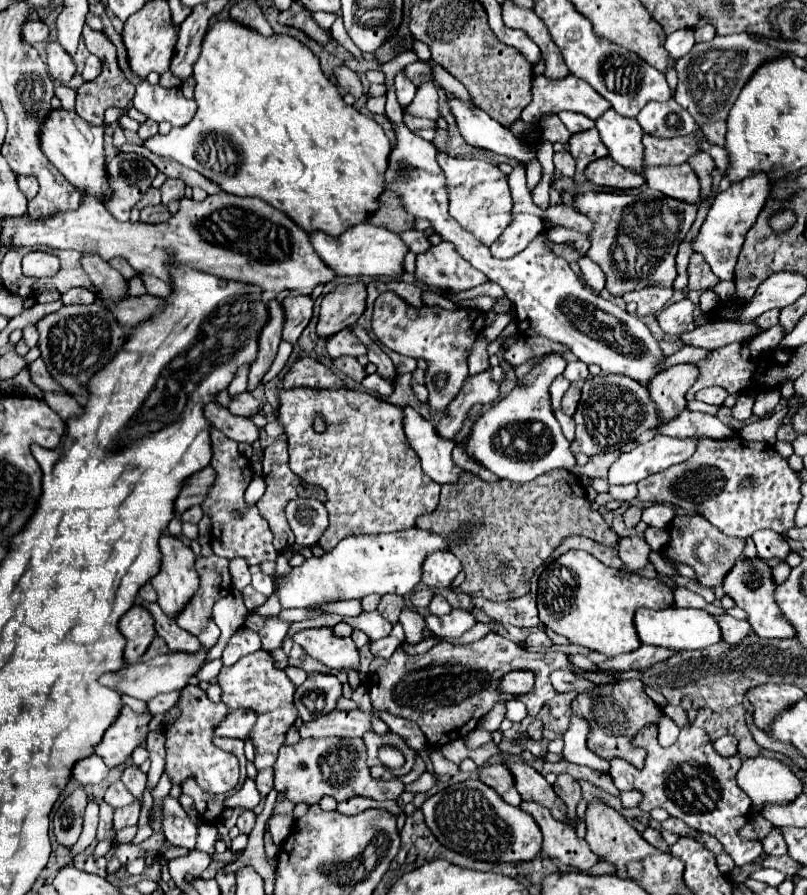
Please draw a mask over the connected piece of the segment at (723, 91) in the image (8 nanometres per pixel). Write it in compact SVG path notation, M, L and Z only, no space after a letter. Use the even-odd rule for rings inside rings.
M750 34L716 36L710 42L696 44L686 56L676 62L678 88L674 100L694 116L698 126L724 120L756 68L780 56L786 56L786 52L772 48L766 42L752 38Z

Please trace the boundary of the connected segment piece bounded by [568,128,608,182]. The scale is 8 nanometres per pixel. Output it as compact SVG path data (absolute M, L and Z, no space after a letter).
M592 128L592 130L586 130L586 132L580 132L580 134L574 134L570 138L570 144L568 144L568 152L574 156L576 160L576 176L582 172L580 178L584 178L586 182L586 176L584 176L584 168L598 160L598 158L604 158L608 156L608 148L602 144L600 136L598 136L598 130Z

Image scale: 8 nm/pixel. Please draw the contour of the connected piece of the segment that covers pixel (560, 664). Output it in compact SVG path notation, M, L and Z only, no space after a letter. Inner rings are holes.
M490 632L478 642L462 646L438 642L430 652L420 656L408 656L398 648L390 658L374 658L370 664L370 682L376 684L370 684L370 698L374 708L416 722L426 734L428 744L438 748L466 738L478 726L480 718L502 698L498 684L512 670L530 670L536 674L536 690L518 696L528 706L528 714L536 716L554 696L550 674L558 668L570 668L564 652L528 652L512 640Z

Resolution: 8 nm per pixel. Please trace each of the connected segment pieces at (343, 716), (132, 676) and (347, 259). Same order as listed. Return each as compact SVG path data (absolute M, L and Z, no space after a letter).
M334 710L318 720L306 722L300 726L302 738L324 738L324 736L338 736L338 738L354 738L364 736L372 730L370 714L362 710Z
M202 648L200 652L196 654L184 654L184 652L174 652L174 654L162 654L162 656L156 656L148 662L138 662L134 666L126 666L124 670L116 672L116 674L104 674L100 678L100 682L104 686L110 686L110 688L116 688L116 690L122 690L124 694L128 696L134 696L134 698L140 698L140 700L150 700L154 698L156 694L164 694L164 692L172 692L172 690L180 690L186 686L186 682L200 670L202 662L204 662L204 656L208 654L206 648Z
M358 224L350 230L346 230L342 236L334 238L324 232L310 234L312 246L318 252L318 256L330 264L330 268L340 276L402 276L404 274L404 256L408 254L406 242L400 238L400 234L394 234L386 228L374 226L374 224Z

